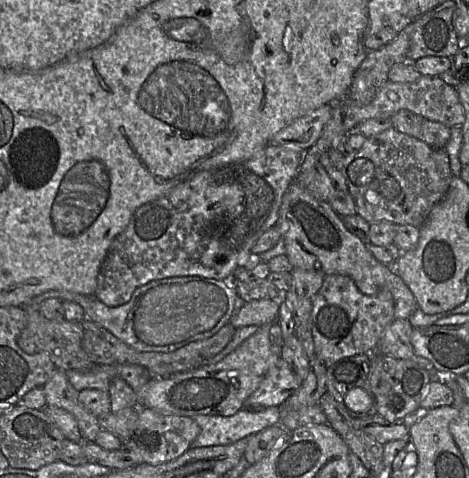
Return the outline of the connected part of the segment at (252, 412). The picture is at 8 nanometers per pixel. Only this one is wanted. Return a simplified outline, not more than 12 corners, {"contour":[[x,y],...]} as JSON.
{"contour":[[252,406],[232,416],[196,415],[190,448],[233,444],[279,424],[280,409]]}

